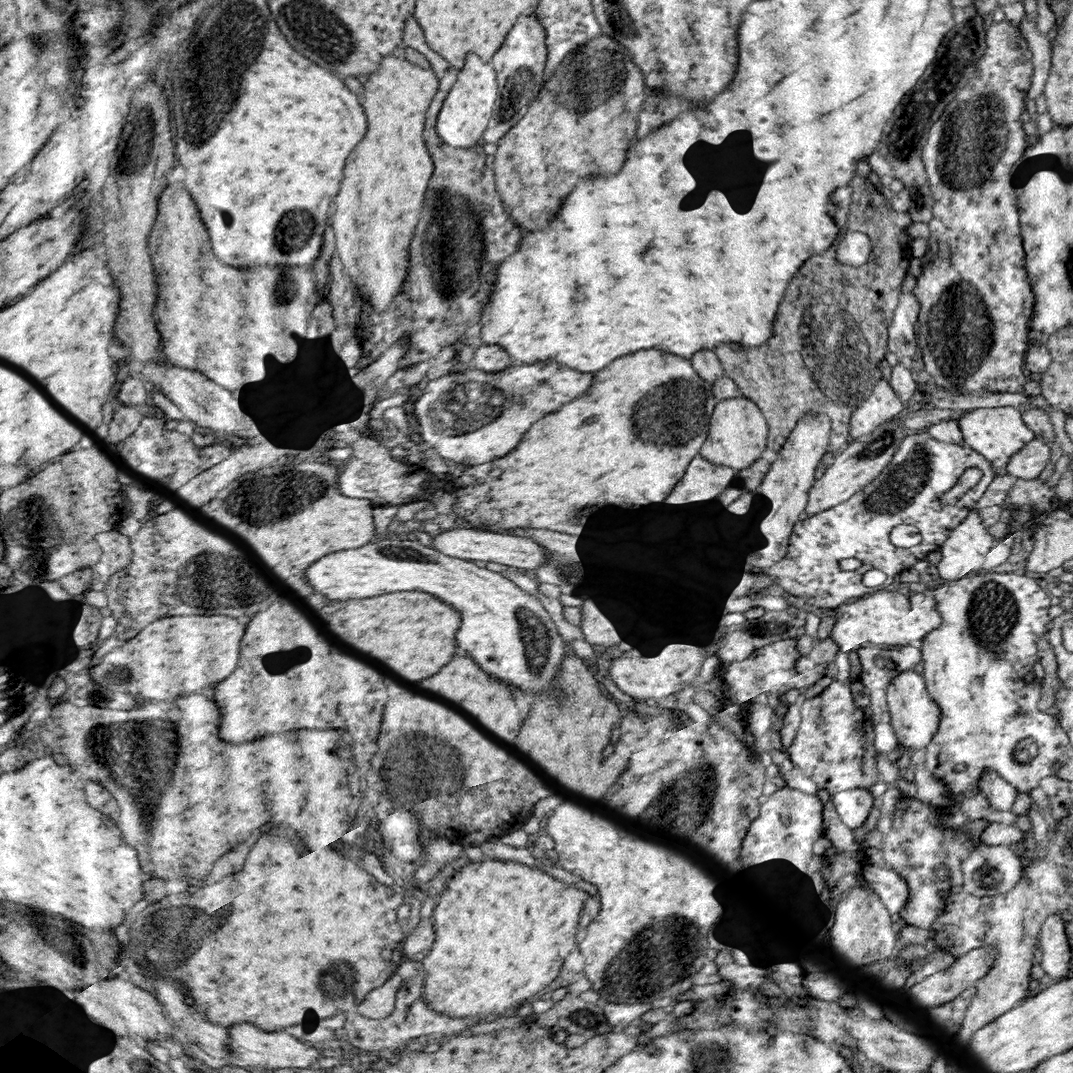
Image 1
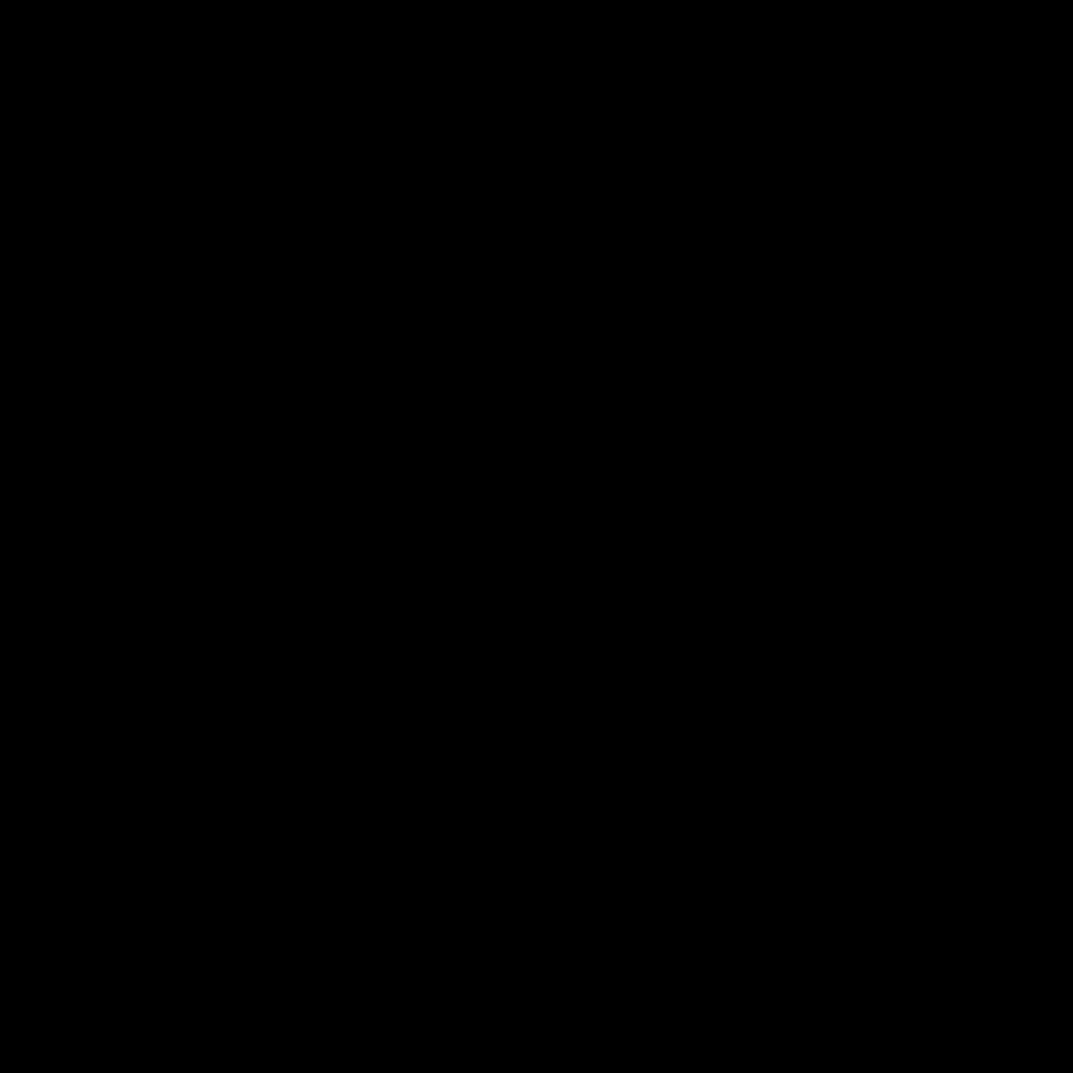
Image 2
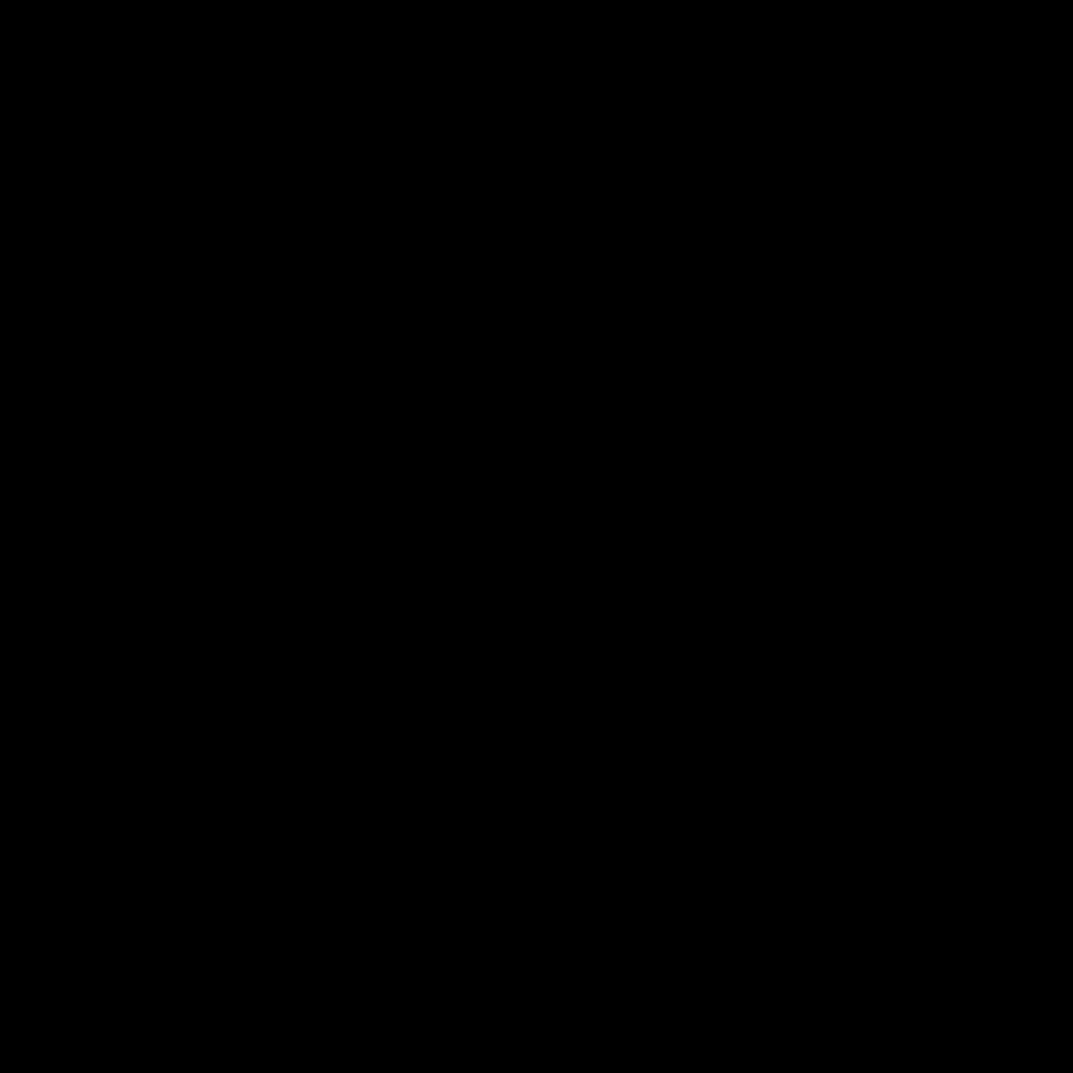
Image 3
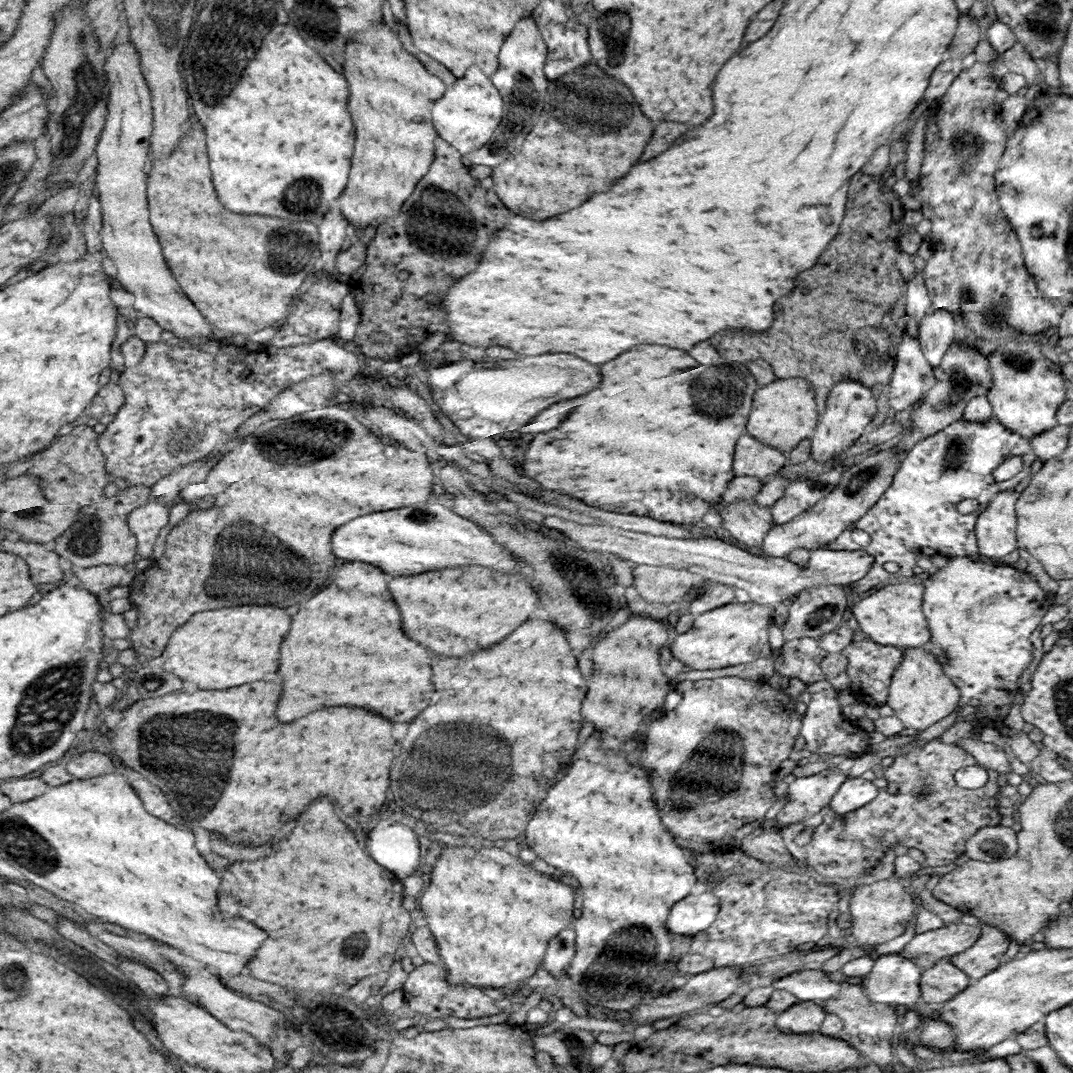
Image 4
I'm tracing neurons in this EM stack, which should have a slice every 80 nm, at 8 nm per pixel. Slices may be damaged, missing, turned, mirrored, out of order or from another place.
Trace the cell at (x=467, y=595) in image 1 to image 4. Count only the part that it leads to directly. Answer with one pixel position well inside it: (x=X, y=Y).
(x=407, y=541)

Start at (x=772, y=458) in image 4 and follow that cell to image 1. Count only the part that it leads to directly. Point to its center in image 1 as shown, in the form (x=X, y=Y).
(x=703, y=481)

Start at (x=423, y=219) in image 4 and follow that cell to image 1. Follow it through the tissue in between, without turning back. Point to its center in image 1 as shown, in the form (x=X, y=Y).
(x=463, y=236)

